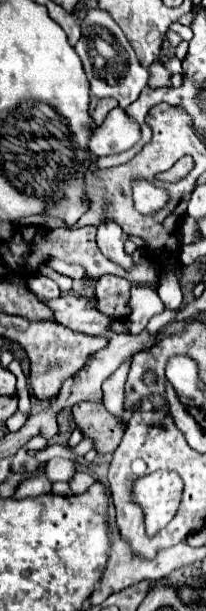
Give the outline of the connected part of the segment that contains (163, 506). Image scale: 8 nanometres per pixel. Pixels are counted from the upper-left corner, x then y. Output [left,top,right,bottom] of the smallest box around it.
[133,469,181,535]

